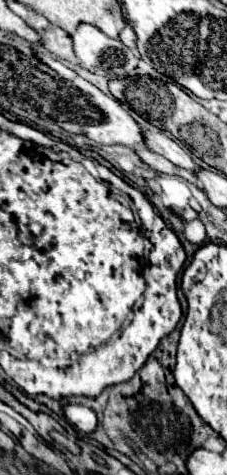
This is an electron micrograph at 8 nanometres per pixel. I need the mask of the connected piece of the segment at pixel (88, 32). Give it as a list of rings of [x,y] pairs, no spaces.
[[[81,23],[71,39],[79,63],[93,73],[127,77],[137,67],[135,53],[119,39],[99,31],[95,25]]]

